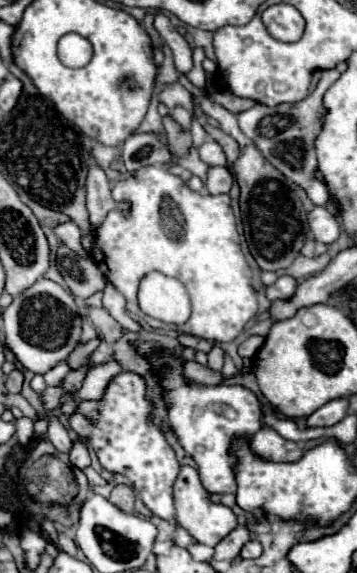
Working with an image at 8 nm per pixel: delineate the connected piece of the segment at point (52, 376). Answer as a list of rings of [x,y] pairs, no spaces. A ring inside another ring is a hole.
[[[60,361],[58,365],[54,365],[54,369],[46,371],[44,379],[46,379],[46,383],[48,383],[48,385],[60,385],[60,383],[62,383],[62,379],[66,377],[66,373],[68,373],[68,371],[70,371],[68,363],[66,363],[66,361]]]

